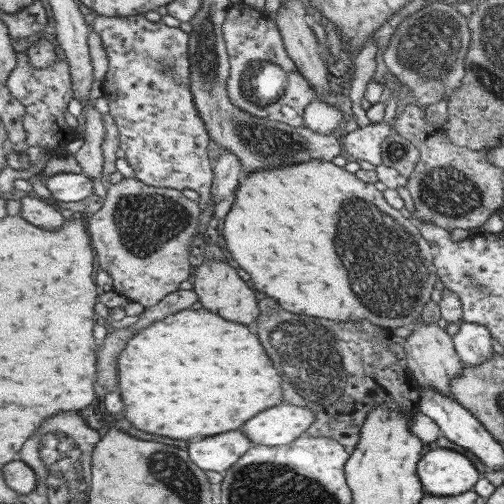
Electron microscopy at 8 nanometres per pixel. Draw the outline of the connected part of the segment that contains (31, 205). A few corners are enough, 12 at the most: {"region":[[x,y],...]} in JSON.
{"region":[[35,194],[20,199],[20,214],[45,229],[61,228],[67,218]]}

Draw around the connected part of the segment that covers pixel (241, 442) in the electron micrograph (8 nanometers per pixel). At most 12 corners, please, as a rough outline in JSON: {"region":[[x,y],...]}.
{"region":[[241,430],[193,442],[203,470],[223,475],[253,446]]}

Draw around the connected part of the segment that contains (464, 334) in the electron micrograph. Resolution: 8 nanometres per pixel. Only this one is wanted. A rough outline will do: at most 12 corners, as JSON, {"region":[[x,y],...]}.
{"region":[[462,322],[452,336],[455,354],[466,366],[493,354],[489,330]]}

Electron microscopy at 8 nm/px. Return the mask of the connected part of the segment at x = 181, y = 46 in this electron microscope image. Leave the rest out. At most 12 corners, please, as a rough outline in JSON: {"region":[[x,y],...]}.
{"region":[[98,15],[104,96],[144,184],[207,210],[190,33]]}

